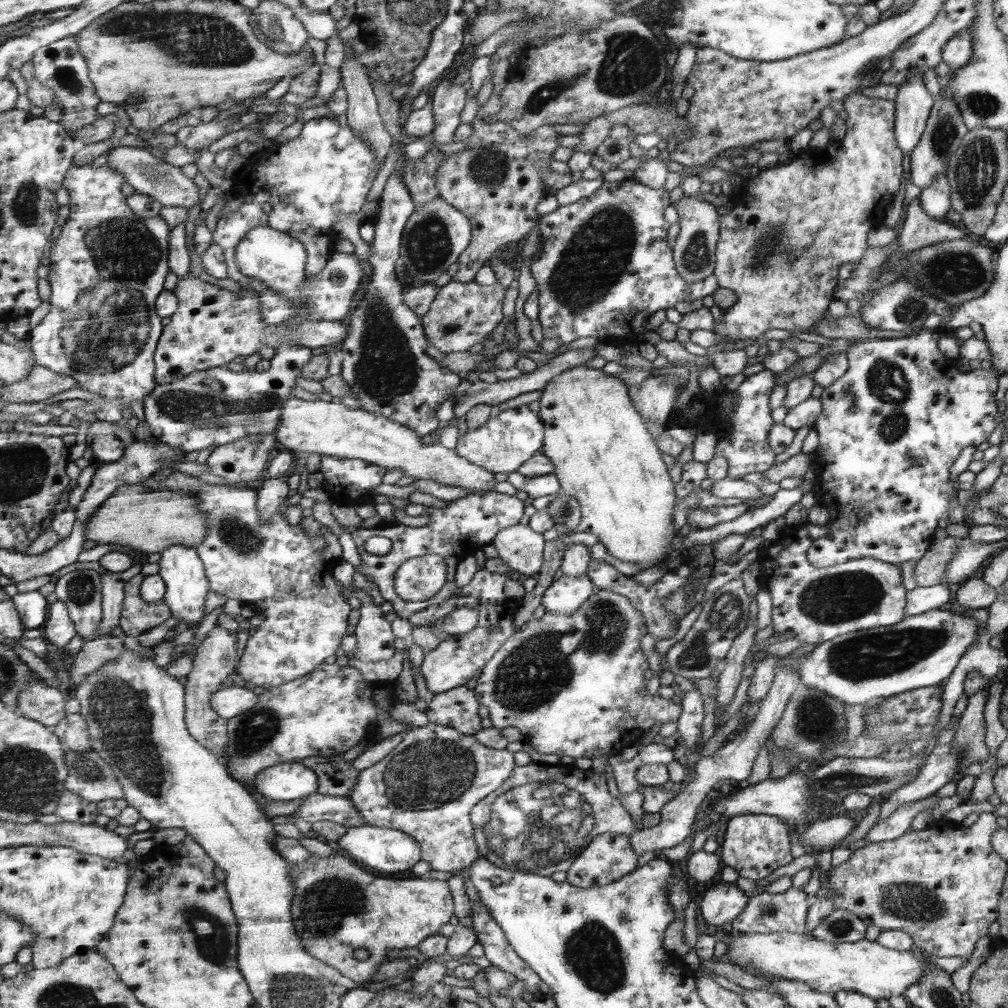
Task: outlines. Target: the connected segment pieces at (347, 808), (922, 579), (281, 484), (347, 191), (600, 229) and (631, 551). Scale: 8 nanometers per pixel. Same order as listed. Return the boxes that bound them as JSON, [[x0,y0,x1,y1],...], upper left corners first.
[[290,792,364,827],[915,535,961,587],[257,478,290,520],[213,117,380,323],[530,179,719,352],[538,366,677,570]]

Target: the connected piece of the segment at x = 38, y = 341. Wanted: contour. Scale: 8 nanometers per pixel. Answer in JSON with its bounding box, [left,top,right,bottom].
[28,162,171,422]

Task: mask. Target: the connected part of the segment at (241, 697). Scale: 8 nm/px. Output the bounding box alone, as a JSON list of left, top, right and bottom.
[211,686,258,719]

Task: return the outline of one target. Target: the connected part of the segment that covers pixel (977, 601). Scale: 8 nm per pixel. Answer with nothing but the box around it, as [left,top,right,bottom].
[956,575,997,610]

